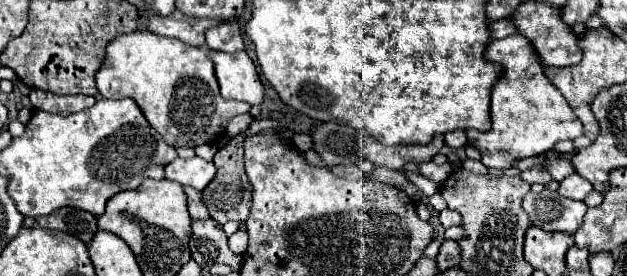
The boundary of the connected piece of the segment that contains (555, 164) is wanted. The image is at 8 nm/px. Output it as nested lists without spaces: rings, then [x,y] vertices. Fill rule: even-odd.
[[[545,159],[543,167],[553,175],[555,181],[563,181],[567,175],[573,173],[573,165],[569,159]]]

